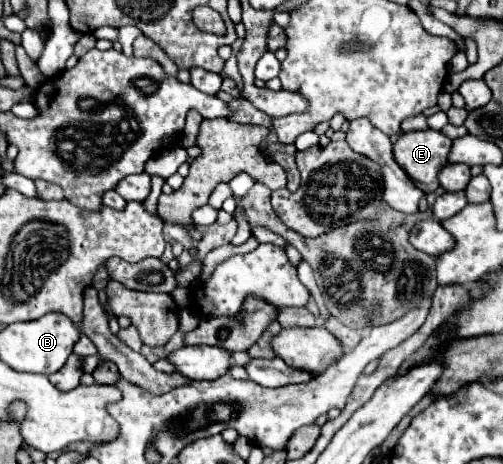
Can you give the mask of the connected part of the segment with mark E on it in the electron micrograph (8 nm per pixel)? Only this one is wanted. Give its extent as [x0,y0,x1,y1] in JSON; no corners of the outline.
[393,129,451,193]

